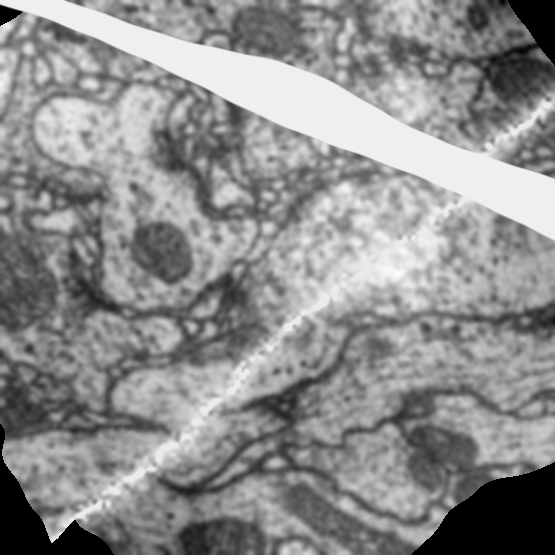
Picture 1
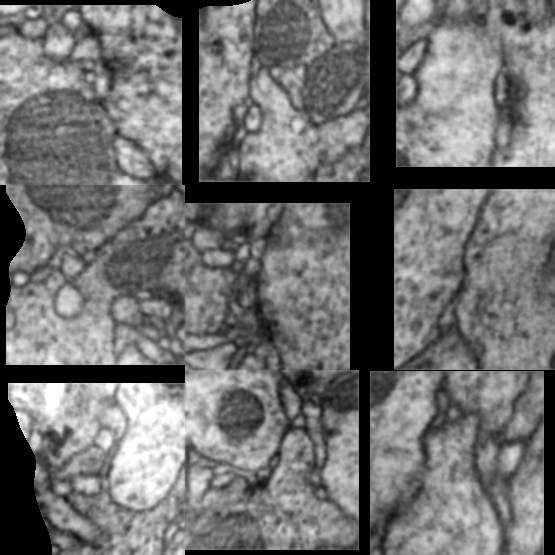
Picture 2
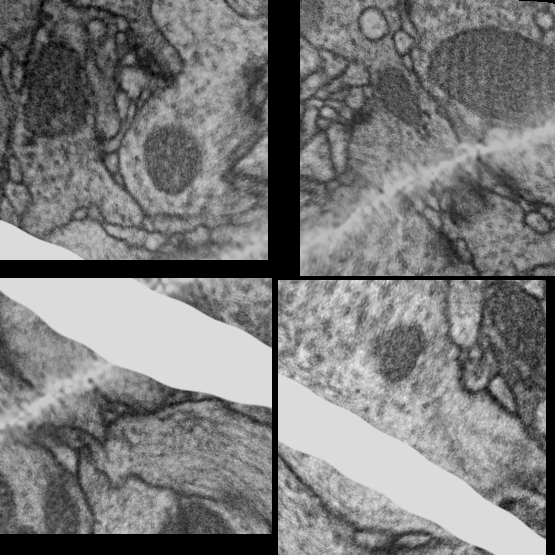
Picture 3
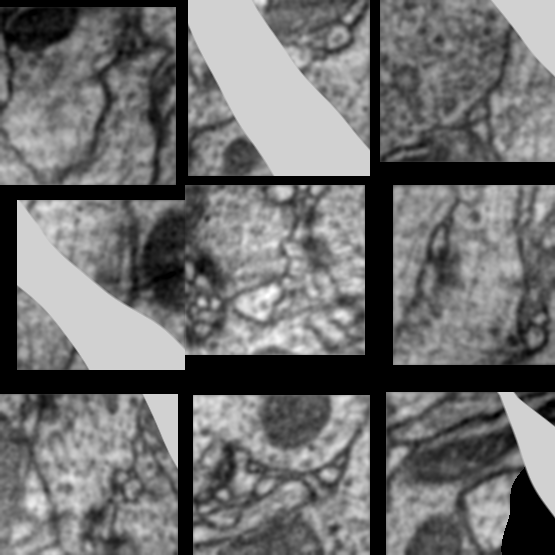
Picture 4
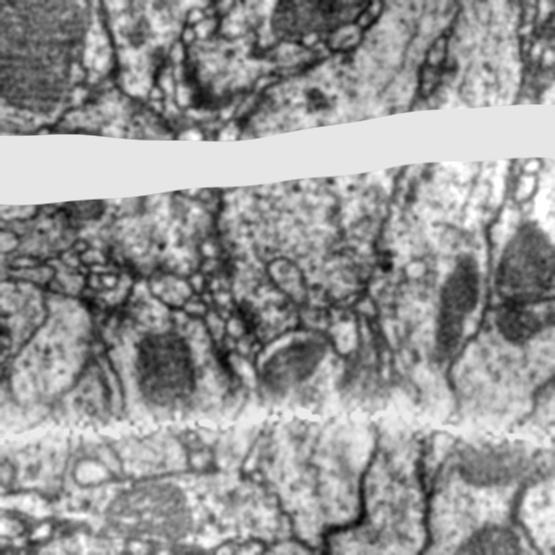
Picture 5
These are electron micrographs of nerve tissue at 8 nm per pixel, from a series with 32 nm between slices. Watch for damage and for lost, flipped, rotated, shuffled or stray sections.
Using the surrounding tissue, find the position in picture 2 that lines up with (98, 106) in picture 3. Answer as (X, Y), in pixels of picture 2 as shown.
(227, 504)

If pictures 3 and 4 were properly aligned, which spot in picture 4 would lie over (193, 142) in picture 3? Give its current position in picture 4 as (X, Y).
(270, 402)

